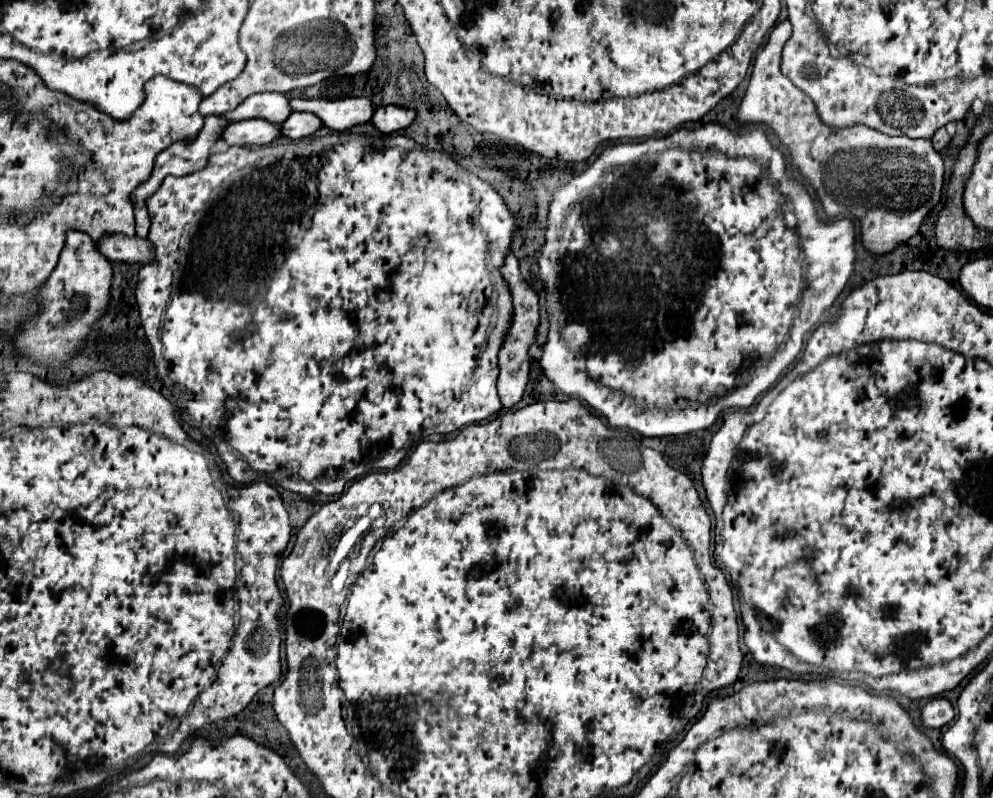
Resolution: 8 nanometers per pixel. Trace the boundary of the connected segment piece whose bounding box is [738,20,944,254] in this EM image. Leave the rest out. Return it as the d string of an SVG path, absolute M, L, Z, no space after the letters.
M784 20L770 32L768 42L758 50L752 76L750 76L750 84L738 110L738 120L744 124L746 122L768 124L776 132L776 136L790 148L792 162L800 168L802 176L806 176L810 184L814 186L824 206L824 212L830 218L836 218L836 216L858 218L862 226L864 246L874 254L886 254L894 250L900 242L912 238L918 232L926 214L940 202L942 184L944 184L944 162L940 154L932 148L932 142L924 138L920 140L912 140L908 136L894 138L874 128L868 128L864 124L846 126L846 128L834 128L834 126L822 124L816 114L814 102L780 72L782 48L786 40L790 38L790 34L792 34L792 26L788 20Z

